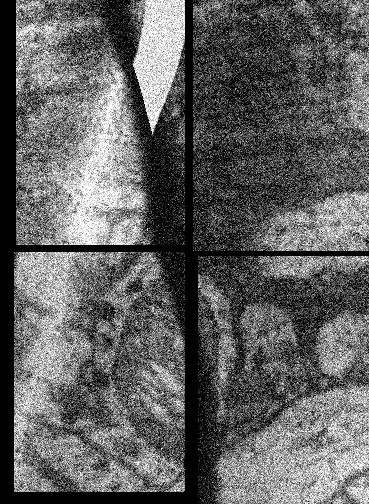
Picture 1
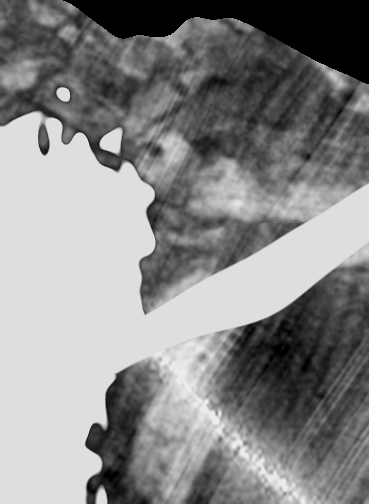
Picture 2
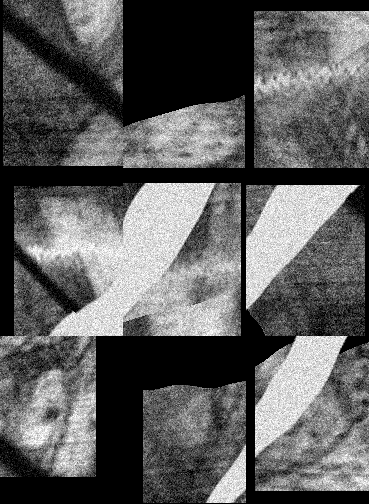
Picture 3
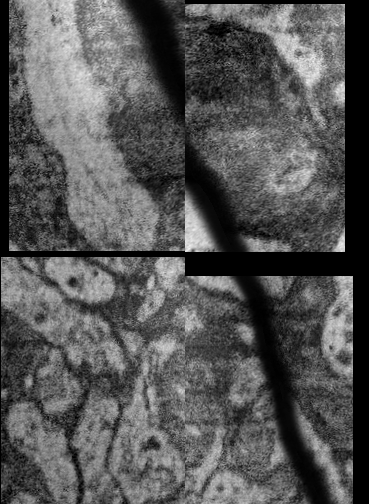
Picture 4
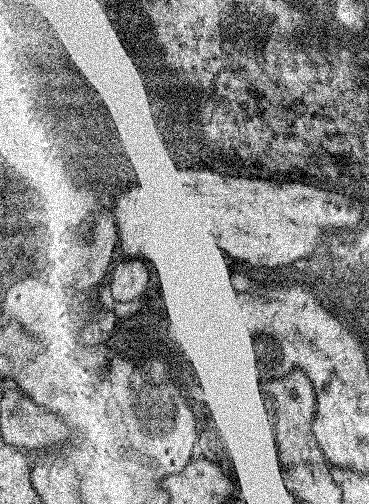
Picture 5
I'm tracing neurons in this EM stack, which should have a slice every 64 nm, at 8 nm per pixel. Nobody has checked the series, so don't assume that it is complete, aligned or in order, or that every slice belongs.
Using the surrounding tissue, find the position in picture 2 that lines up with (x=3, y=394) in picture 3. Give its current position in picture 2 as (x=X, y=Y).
(x=171, y=199)

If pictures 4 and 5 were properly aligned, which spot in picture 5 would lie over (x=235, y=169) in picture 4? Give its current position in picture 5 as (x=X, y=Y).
(x=313, y=126)

